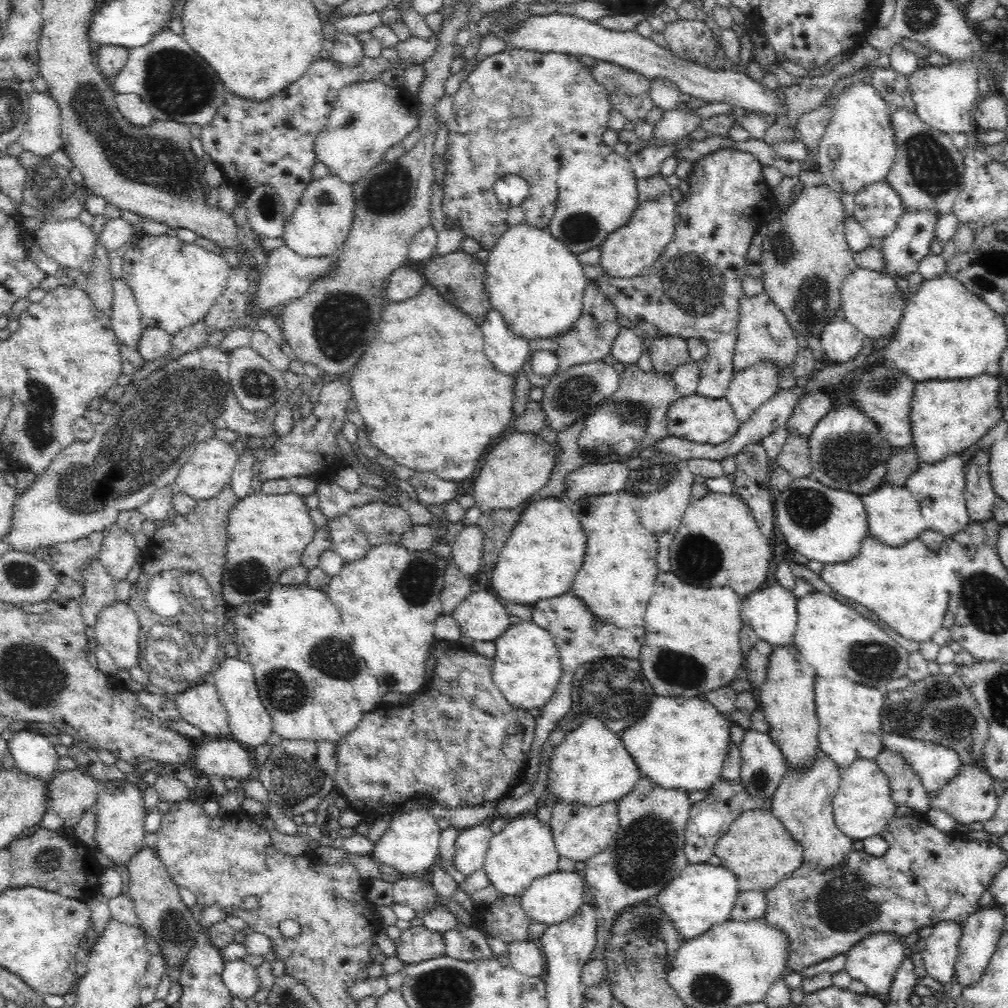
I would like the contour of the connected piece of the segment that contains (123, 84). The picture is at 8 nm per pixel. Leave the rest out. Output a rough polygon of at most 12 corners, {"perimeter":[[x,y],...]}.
{"perimeter":[[170,29],[113,78],[155,120],[212,124],[228,90]]}

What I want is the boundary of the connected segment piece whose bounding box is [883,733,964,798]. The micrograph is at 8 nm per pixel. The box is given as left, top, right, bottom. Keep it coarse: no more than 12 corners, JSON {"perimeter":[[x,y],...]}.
{"perimeter":[[884,733],[911,764],[930,798],[964,766],[954,748]]}

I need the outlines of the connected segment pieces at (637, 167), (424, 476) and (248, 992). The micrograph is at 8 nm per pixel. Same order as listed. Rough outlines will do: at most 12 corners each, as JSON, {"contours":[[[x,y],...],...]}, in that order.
{"contours":[[[689,134],[670,144],[644,146],[628,157],[635,177],[658,175],[668,156],[688,147]],[[416,472],[410,484],[422,504],[442,506],[458,496],[454,482]],[[225,962],[223,980],[232,997],[252,1000],[261,990],[258,968]]]}

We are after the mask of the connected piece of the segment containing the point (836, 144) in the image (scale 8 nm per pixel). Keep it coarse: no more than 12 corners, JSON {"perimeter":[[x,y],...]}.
{"perimeter":[[870,80],[836,98],[817,170],[848,193],[884,180],[897,146]]}

